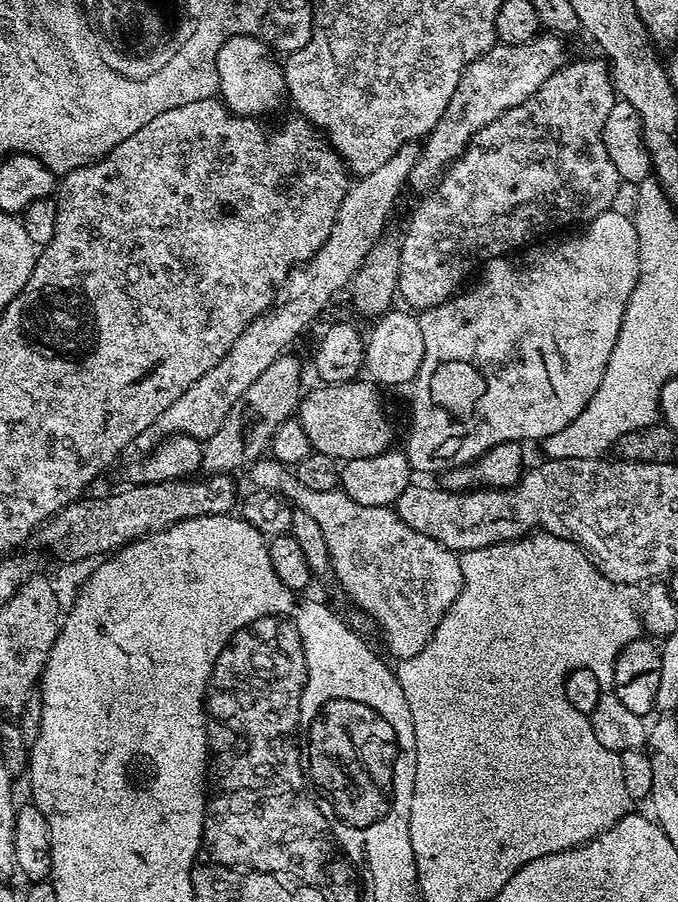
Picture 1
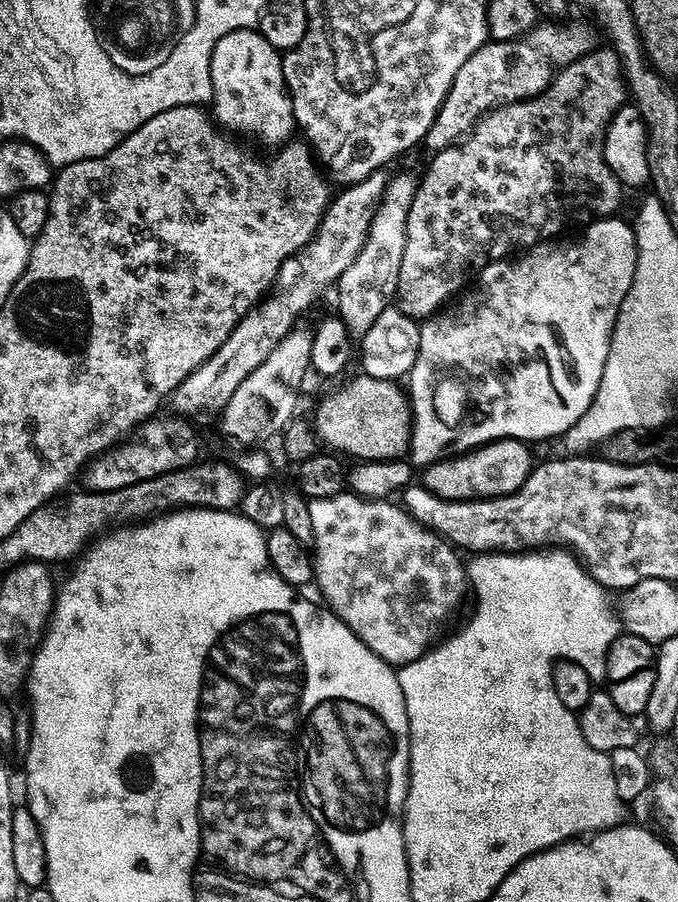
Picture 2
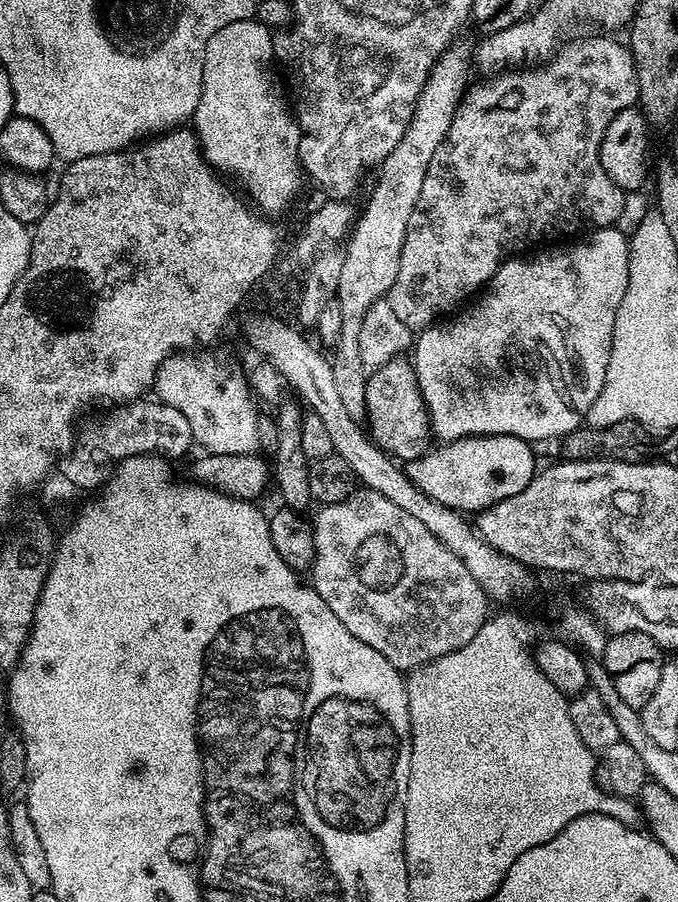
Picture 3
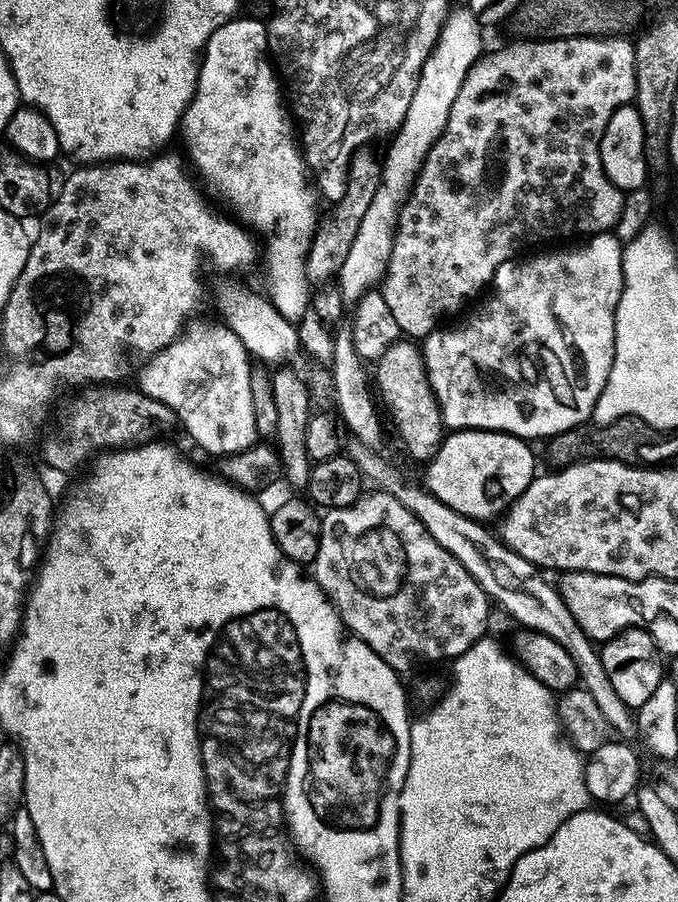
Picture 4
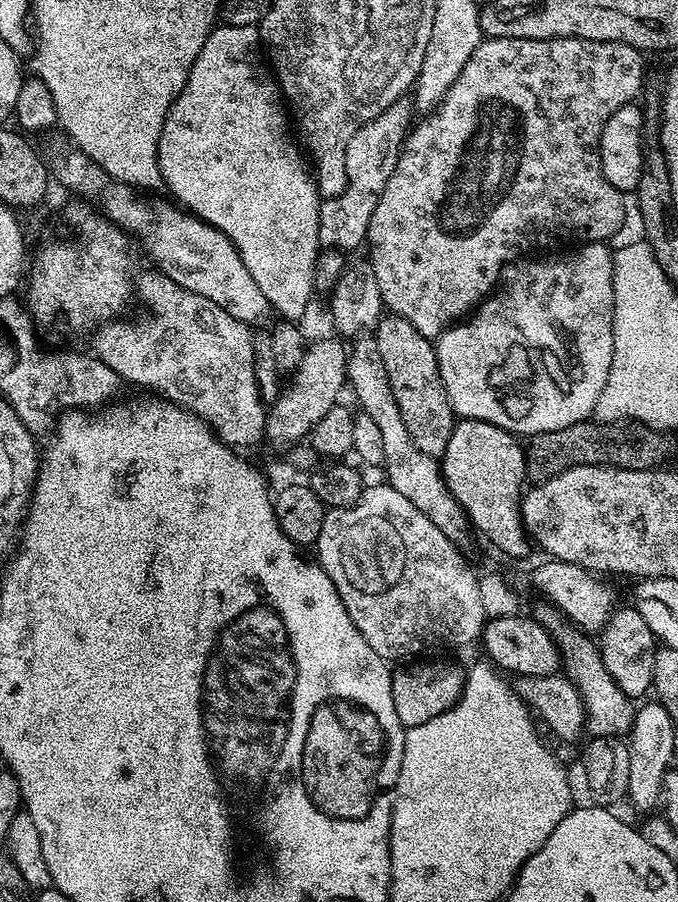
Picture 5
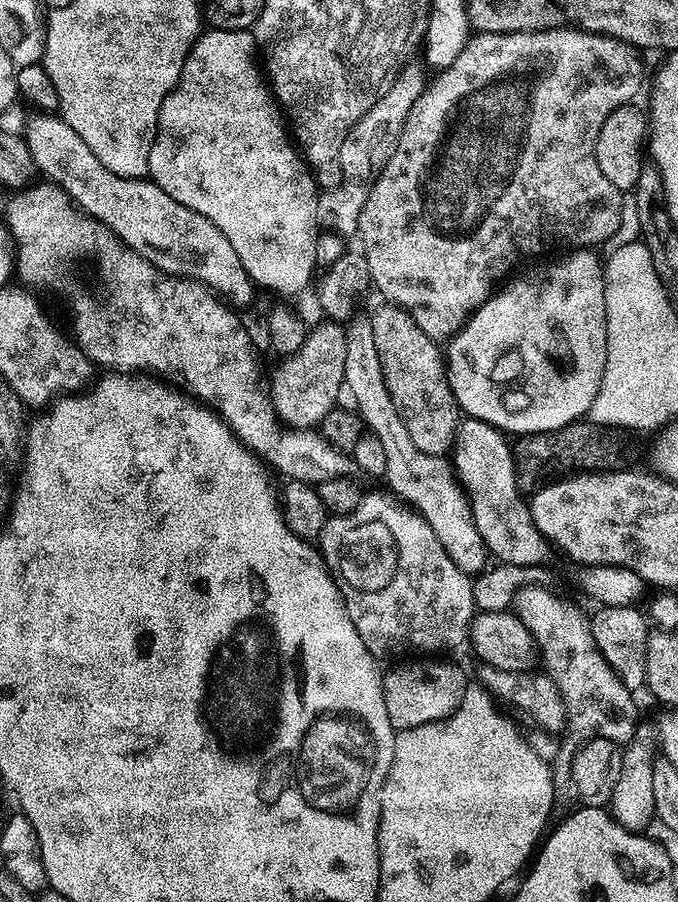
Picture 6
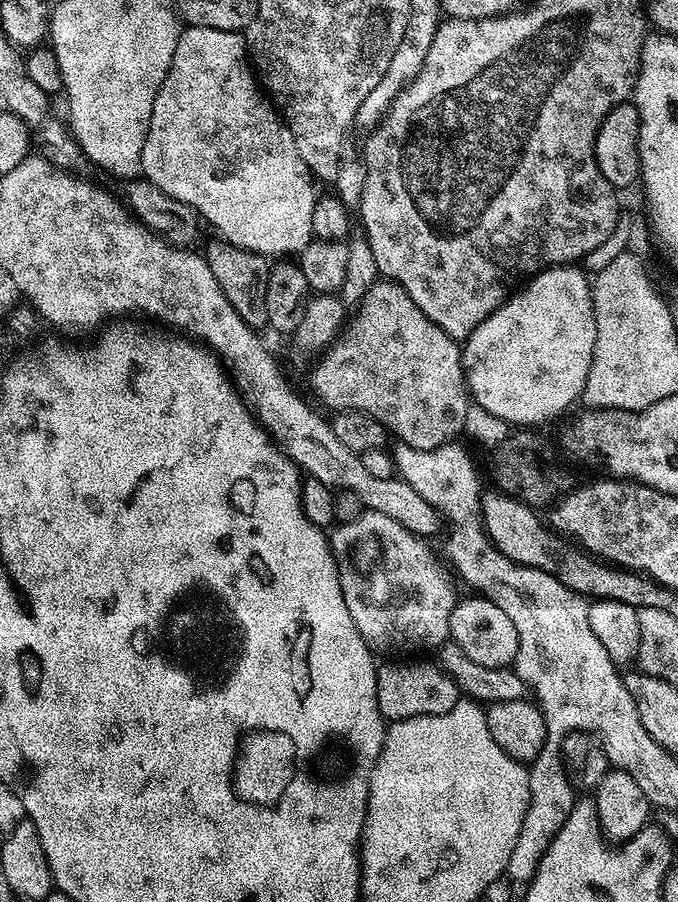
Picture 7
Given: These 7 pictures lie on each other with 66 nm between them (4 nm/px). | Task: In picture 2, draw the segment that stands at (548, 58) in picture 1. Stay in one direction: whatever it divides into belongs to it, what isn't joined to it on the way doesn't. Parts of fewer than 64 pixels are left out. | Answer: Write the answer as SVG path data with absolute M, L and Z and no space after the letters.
M537 23L535 28L516 40L492 40L485 42L466 62L462 70L454 74L454 82L436 115L436 121L424 135L423 147L439 150L450 148L465 134L484 113L515 100L531 100L548 89L552 79L575 60L581 60L588 52L601 47L602 36L588 24Z

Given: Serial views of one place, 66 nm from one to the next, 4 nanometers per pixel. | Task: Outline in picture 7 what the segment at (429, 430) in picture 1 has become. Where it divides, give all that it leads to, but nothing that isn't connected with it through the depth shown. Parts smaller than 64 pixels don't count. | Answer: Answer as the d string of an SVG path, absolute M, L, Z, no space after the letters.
M561 264L554 268L546 268L542 272L537 272L519 290L513 291L512 295L500 307L494 309L471 332L468 339L463 341L462 363L464 365L464 383L476 406L485 408L489 414L497 416L500 420L504 420L509 426L540 426L536 424L544 424L547 420L552 420L555 416L562 415L575 400L579 401L583 397L586 378L590 374L590 362L594 358L594 342L597 338L598 326L594 322L592 280L589 273L583 267L576 264Z

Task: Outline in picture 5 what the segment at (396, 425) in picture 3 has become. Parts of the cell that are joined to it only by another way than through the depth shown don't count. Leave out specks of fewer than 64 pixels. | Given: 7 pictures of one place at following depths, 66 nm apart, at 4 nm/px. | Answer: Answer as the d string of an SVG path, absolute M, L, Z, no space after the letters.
M391 314L385 315L376 325L374 337L390 378L390 390L399 423L410 430L410 438L414 438L414 446L418 446L422 454L442 457L458 417L452 410L452 403L440 377L435 343L429 337L418 334L410 322Z

